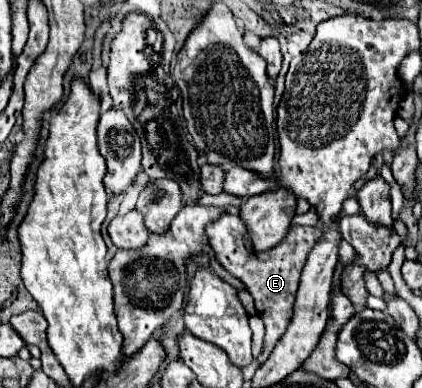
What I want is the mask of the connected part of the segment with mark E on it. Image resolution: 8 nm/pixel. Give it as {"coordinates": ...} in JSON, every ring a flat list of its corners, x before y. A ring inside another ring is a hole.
{"coordinates":[[223,214,223,218,217,218,207,226,207,238,211,248,215,250,215,258,229,270,233,276,243,280,247,284,247,290,255,298,257,314,265,322,265,344,263,352,259,354,259,362,265,362,275,348,275,344,285,334,291,316,293,316,293,304,295,294,299,288,299,276,303,270,303,264,307,260,307,254,315,246,315,242,321,238,321,230,313,226,295,226,289,230,289,234,271,250,267,252,253,252,249,232,239,216]]}

